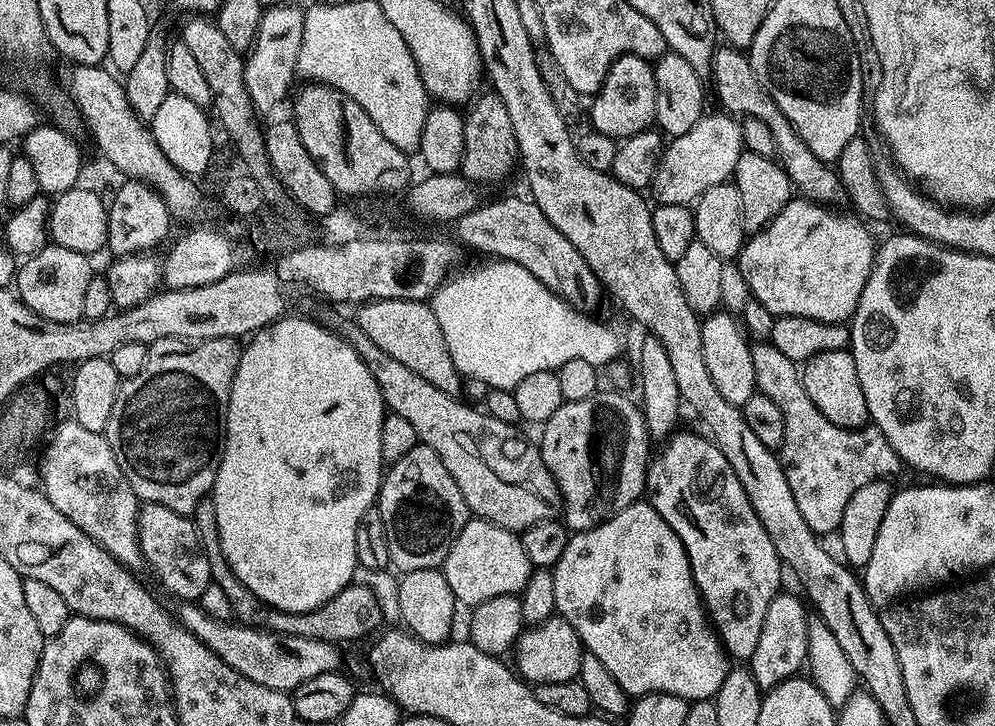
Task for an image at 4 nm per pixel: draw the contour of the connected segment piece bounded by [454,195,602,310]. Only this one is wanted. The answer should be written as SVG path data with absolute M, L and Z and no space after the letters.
M527 195L504 196L501 200L481 202L470 214L462 214L454 223L455 239L465 249L474 248L485 252L485 257L497 260L509 260L534 274L542 286L546 286L556 296L561 296L565 302L584 310L589 306L588 300L596 304L602 297L600 279L590 270L586 258L574 250L574 242L562 234L542 214L542 210Z

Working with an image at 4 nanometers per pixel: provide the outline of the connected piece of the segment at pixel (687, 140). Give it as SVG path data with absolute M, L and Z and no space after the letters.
M705 114L686 134L671 137L667 141L664 157L650 185L650 192L656 195L656 204L695 205L710 186L727 184L733 179L738 158L746 151L742 130L731 115Z

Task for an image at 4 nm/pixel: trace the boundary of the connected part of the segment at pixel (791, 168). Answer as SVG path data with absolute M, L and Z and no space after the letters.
M731 46L717 47L712 59L712 70L710 73L710 88L716 91L716 96L720 99L720 104L725 113L743 114L762 118L766 126L770 126L770 134L774 134L774 146L776 147L775 159L784 167L784 173L790 178L793 189L803 199L814 200L825 206L835 205L836 199L844 196L844 188L840 185L840 177L835 169L829 164L822 162L818 154L814 154L802 138L792 123L786 116L778 110L775 102L768 97L764 87L758 82L754 70L750 66L747 55L739 48Z

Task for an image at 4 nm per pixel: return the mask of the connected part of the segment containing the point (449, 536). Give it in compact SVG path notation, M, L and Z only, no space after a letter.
M418 443L406 458L385 471L380 486L378 507L386 526L386 542L390 546L390 564L401 573L427 568L439 569L454 538L466 526L470 513L458 482L450 478L450 470L442 466L442 458L430 446Z

